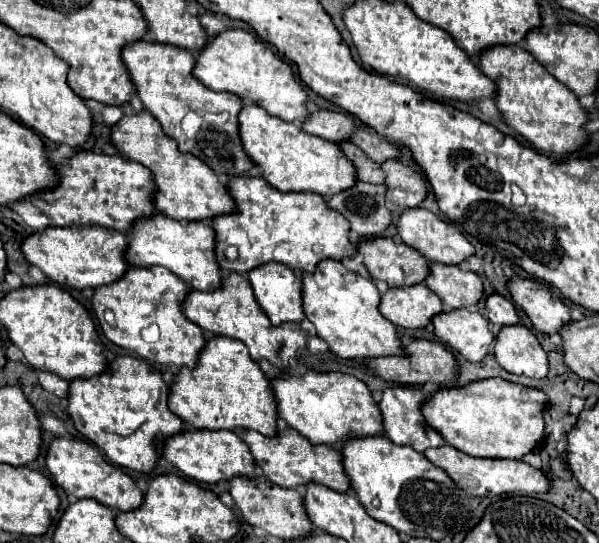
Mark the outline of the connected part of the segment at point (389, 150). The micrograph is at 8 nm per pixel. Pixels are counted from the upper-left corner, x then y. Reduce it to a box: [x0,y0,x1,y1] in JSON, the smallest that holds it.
[351,129,399,163]

